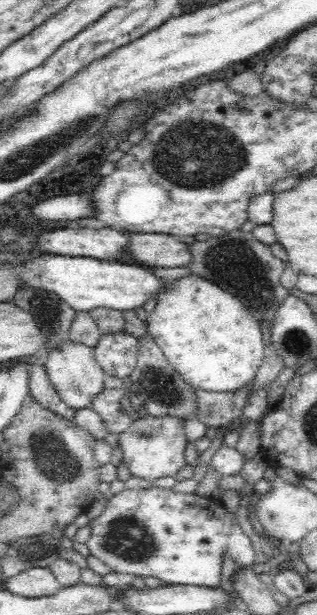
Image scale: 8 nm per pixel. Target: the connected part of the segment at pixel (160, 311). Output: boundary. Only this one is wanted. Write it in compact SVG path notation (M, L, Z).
M189 275L168 282L156 300L156 307L148 314L146 322L148 333L164 352L170 365L184 378L185 383L194 390L208 392L235 392L251 384L269 349L264 345L259 320L235 296L223 290L218 284L197 275Z

